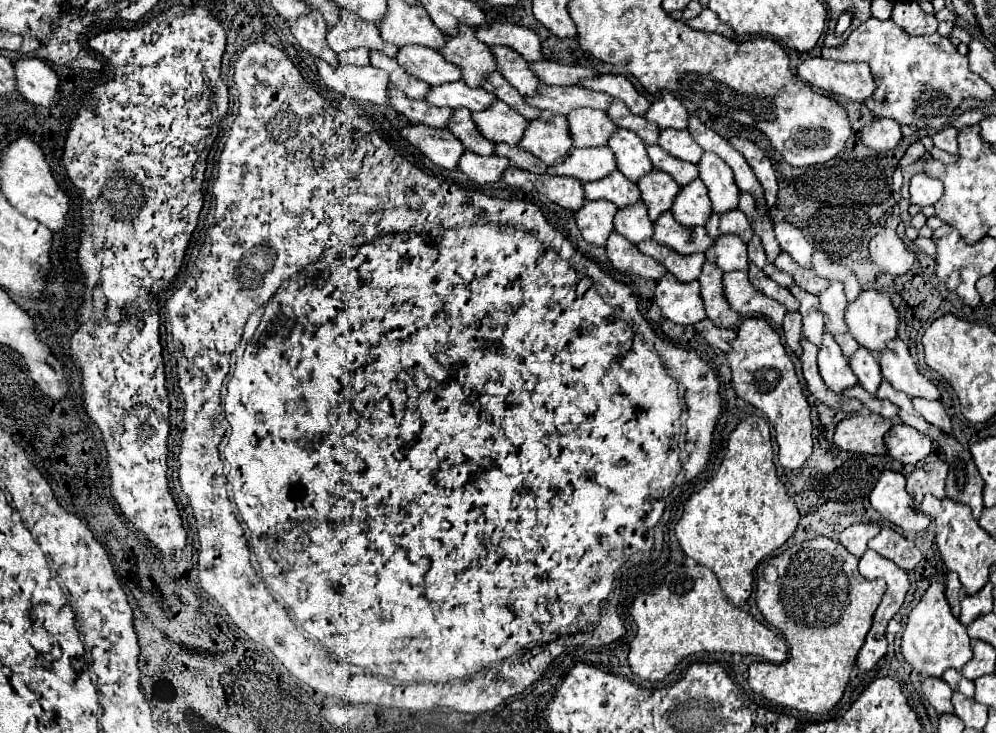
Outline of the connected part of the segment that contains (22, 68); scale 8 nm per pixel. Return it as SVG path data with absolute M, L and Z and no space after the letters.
M21 57L13 61L13 67L17 91L25 99L43 107L51 107L55 103L59 79L51 71L51 67L45 65L45 61L41 61L39 57Z

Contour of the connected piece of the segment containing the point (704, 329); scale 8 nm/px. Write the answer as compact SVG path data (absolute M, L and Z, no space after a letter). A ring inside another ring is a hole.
M703 319L701 323L695 323L695 329L697 333L715 349L721 349L723 353L729 353L731 349L731 341L735 339L735 331L733 329L719 329L715 327L709 319Z

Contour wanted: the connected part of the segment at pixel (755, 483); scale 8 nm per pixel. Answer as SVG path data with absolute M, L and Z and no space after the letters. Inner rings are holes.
M757 415L737 423L729 433L723 463L705 487L685 501L683 515L675 527L685 555L709 567L717 575L723 593L737 607L751 595L755 565L779 549L799 523L799 511L777 477L769 431L767 419Z

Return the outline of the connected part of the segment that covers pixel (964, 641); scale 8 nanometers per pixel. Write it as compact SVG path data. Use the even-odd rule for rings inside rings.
M933 583L921 597L919 605L909 613L907 627L901 635L901 655L921 677L941 677L947 669L961 671L971 661L967 629L957 617L953 617L941 583Z

